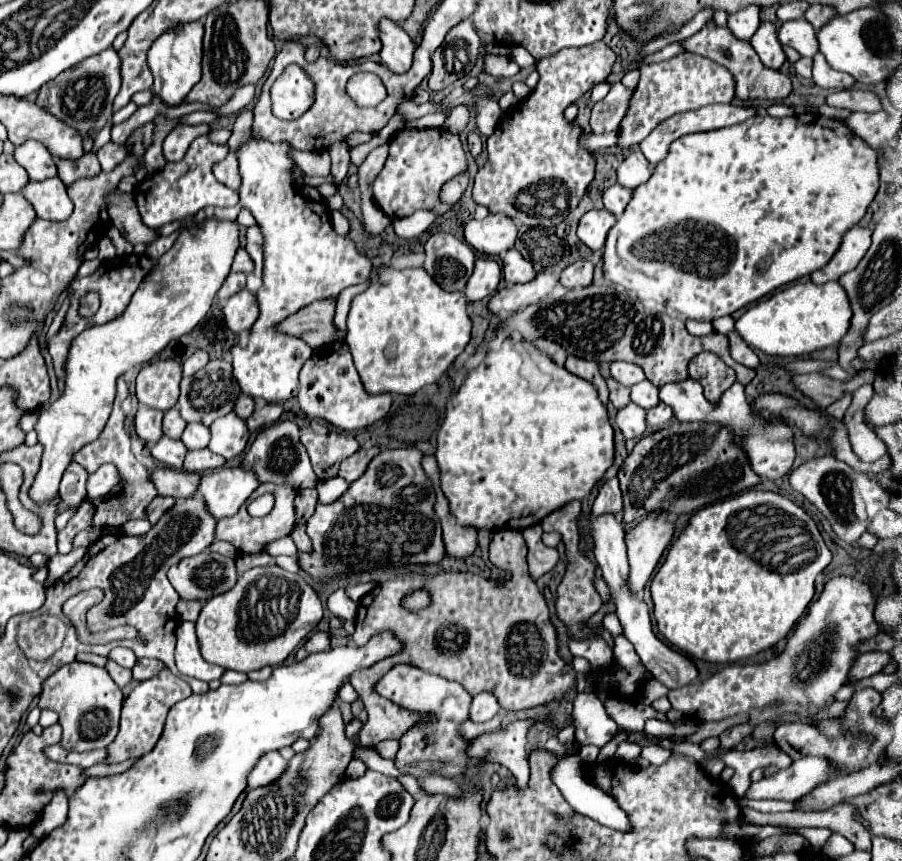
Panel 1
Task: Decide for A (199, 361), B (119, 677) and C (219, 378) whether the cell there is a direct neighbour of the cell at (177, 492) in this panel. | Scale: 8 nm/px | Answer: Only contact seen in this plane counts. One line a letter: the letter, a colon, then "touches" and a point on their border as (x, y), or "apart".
A: apart
B: apart
C: apart

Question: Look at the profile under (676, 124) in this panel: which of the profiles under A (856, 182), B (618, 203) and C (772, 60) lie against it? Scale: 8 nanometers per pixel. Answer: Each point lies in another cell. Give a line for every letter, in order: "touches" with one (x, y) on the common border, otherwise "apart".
A: touches (703, 132)
B: apart
C: apart

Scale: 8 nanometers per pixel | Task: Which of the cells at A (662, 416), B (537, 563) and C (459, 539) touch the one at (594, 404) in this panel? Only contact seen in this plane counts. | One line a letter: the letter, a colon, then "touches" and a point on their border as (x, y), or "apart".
A: apart
B: touches (531, 526)
C: touches (452, 513)

